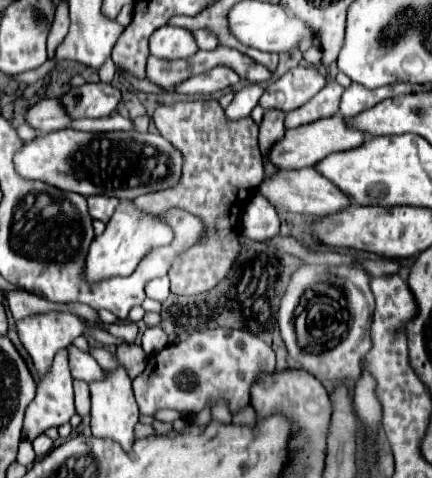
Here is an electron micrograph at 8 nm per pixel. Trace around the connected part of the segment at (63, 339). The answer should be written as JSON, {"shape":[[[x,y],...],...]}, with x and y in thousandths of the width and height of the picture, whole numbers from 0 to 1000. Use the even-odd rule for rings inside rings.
{"shape":[[[139,653],[139,657],[88,657],[83,665],[56,665],[56,674],[42,678],[42,707],[46,707],[51,724],[60,728],[69,753],[83,770],[83,782],[93,791],[102,791],[116,778],[116,766],[120,766],[130,736],[139,728],[157,728],[190,699],[204,699],[208,707],[218,707],[222,715],[231,715],[241,724],[273,724],[273,720],[287,718],[287,711],[264,707],[231,686],[204,686],[185,665],[167,665],[167,657],[148,657],[148,653]]]}

